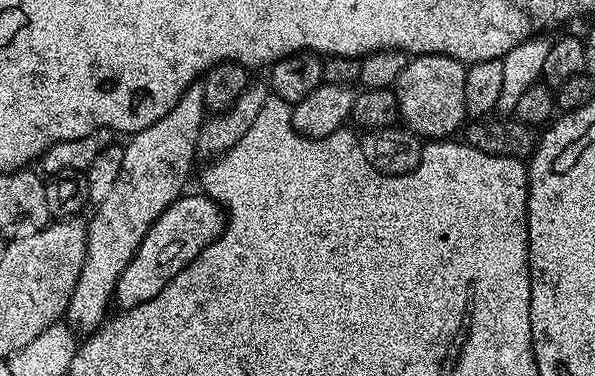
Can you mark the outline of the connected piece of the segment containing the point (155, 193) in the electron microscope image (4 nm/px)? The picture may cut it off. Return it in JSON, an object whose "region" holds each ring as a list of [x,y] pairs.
{"region":[[[193,85],[184,90],[184,96],[154,125],[135,132],[124,147],[122,171],[110,197],[95,208],[96,216],[88,223],[88,248],[78,285],[70,297],[66,319],[77,332],[91,333],[104,326],[109,318],[108,306],[113,306],[118,277],[130,265],[142,237],[158,221],[160,214],[174,200],[185,194],[192,162],[198,159],[196,142],[198,129],[206,118],[204,88]]]}

